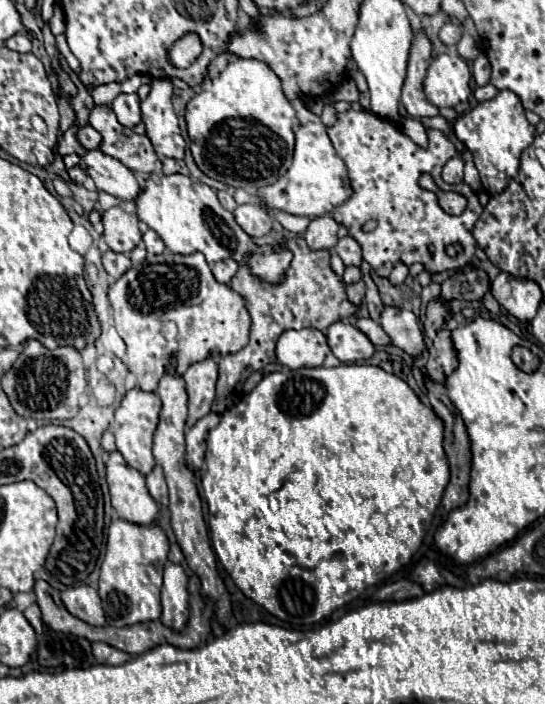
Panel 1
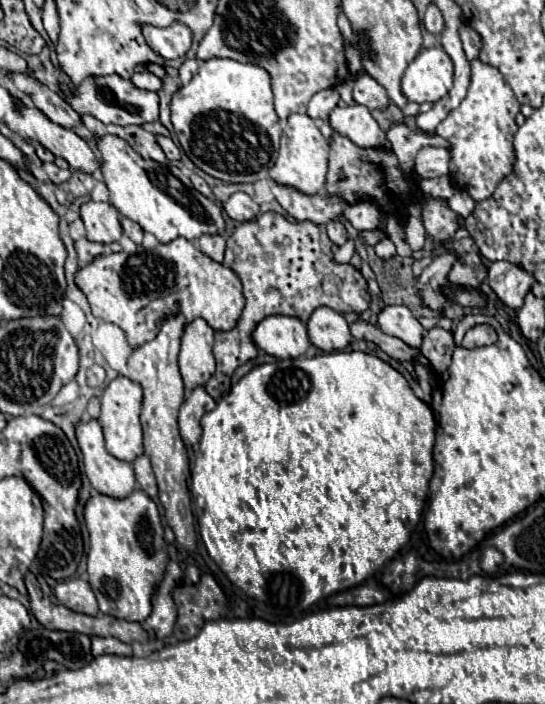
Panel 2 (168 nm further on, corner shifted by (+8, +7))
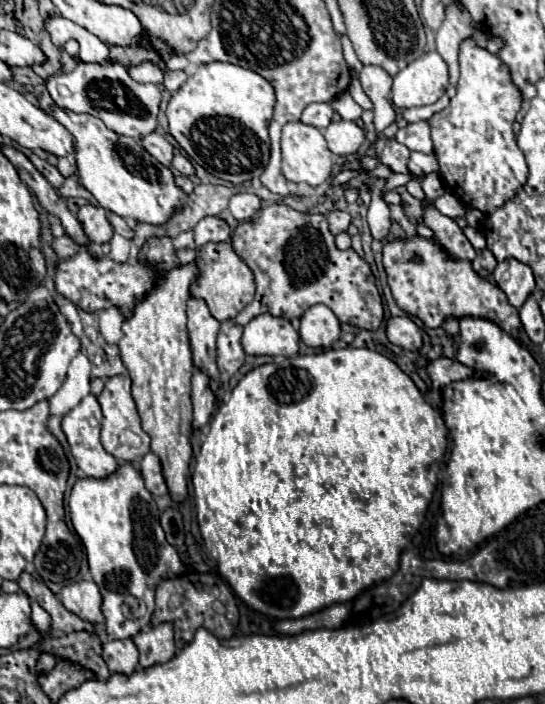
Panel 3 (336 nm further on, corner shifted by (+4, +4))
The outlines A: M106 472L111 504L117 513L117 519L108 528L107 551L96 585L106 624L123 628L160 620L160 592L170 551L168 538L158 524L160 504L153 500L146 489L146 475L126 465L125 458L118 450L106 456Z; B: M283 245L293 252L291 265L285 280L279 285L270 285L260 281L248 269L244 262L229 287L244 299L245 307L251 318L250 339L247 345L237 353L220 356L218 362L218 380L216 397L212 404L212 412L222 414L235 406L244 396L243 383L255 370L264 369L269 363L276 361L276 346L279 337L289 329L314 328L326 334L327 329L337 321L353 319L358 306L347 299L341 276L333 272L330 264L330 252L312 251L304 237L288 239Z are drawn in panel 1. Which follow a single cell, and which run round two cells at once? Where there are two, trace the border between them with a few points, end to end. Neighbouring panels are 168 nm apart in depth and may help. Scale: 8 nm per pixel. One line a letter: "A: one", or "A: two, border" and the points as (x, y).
A: two, border (117, 518), (144, 525), (153, 521), (157, 522)
B: one

